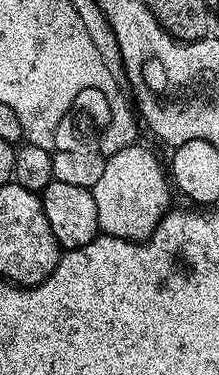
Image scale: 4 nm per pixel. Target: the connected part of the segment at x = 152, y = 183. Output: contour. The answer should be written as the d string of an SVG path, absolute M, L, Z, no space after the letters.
M141 144L122 148L122 152L107 155L102 177L90 187L98 207L98 224L110 238L125 238L128 242L143 242L156 231L157 224L170 209L168 190L170 178L155 156Z

